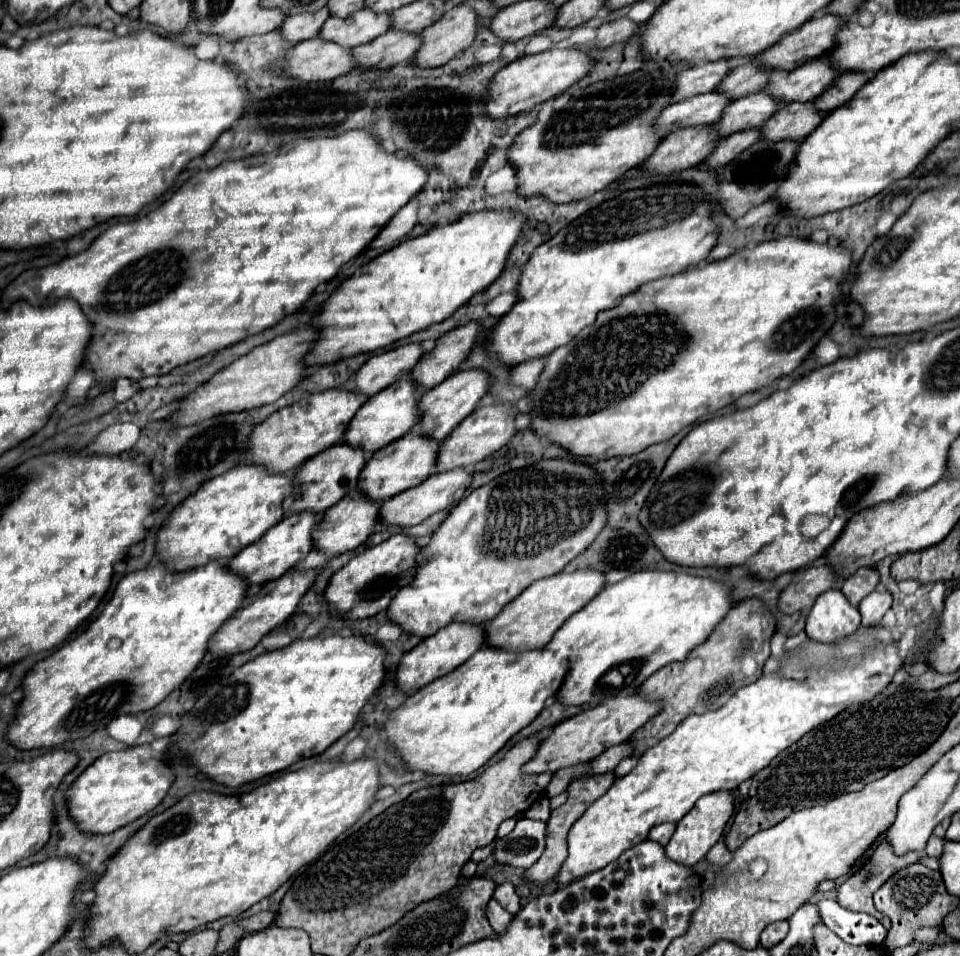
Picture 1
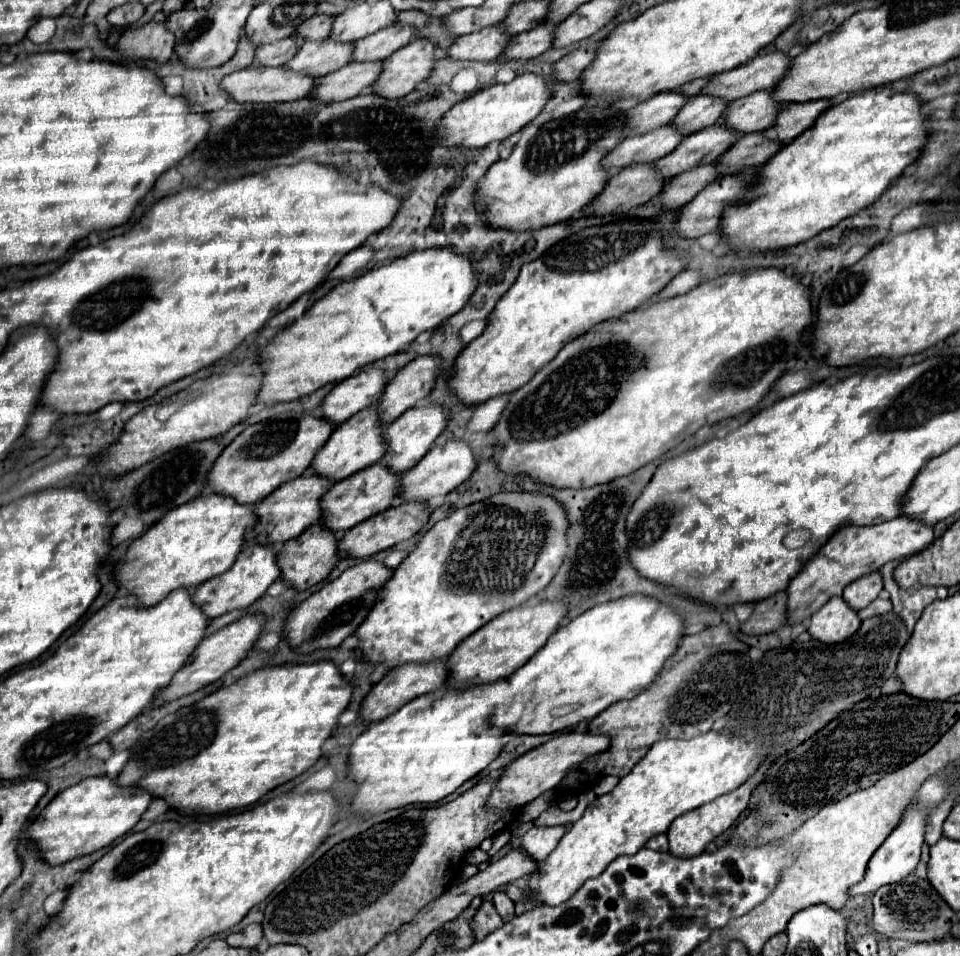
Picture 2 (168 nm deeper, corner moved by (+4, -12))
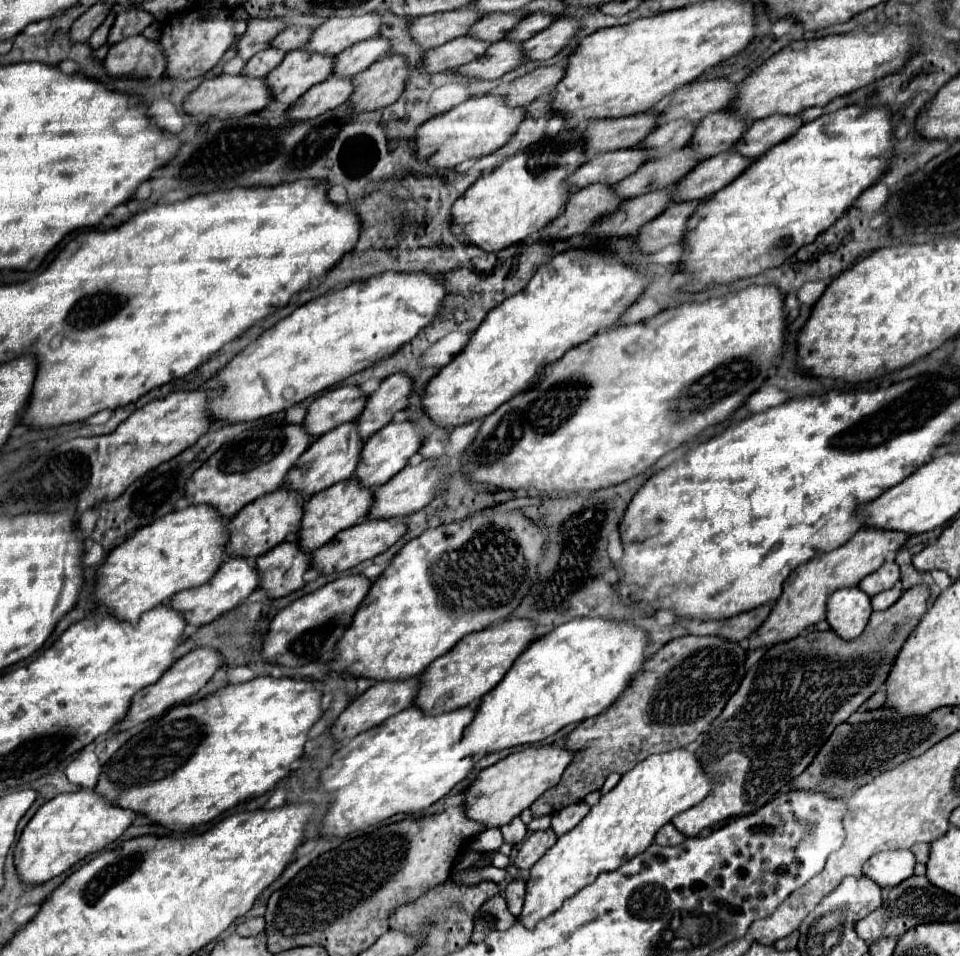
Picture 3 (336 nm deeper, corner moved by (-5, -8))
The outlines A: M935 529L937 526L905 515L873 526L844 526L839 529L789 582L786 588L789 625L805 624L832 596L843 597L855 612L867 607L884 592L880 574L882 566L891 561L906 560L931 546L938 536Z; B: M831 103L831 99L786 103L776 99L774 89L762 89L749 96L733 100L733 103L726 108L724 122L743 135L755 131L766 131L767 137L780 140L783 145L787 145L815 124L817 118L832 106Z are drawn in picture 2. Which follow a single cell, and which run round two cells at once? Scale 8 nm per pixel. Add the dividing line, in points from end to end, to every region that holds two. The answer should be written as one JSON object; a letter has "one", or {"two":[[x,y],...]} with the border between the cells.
{"A":{"two":[[879,571],[873,571],[854,579],[843,589],[842,596]]},"B":{"two":[[788,103],[776,116],[774,123],[765,130]]}}

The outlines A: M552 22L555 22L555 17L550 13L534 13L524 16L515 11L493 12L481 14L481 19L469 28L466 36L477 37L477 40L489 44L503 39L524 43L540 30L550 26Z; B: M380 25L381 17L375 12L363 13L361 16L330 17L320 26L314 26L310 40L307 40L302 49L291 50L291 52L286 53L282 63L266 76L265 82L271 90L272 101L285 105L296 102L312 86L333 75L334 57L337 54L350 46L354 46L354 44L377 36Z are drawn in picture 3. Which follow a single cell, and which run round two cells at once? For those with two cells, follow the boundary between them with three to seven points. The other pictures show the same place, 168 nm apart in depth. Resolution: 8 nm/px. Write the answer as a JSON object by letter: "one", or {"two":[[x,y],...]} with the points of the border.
{"A":{"two":[[523,15],[520,21],[504,38]]},"B":{"two":[[301,49],[317,53],[333,57]]}}

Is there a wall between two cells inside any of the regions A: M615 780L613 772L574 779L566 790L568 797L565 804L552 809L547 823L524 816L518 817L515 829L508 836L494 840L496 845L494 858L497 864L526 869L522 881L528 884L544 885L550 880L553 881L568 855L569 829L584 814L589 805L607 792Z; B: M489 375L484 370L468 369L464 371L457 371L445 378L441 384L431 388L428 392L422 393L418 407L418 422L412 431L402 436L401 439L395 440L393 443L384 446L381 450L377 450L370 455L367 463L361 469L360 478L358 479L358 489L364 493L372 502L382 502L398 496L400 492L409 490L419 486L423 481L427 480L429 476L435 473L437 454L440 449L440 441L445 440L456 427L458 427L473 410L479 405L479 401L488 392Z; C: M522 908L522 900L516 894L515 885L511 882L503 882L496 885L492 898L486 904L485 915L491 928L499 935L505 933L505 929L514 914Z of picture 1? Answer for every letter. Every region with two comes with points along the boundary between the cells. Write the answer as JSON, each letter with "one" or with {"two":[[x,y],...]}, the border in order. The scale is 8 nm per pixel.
{"A":{"two":[[546,823],[545,844],[542,854],[535,863],[526,869]]},"B":{"two":[[412,430],[420,435],[439,441]]},"C":{"two":[[492,897],[503,906],[513,915]]}}

